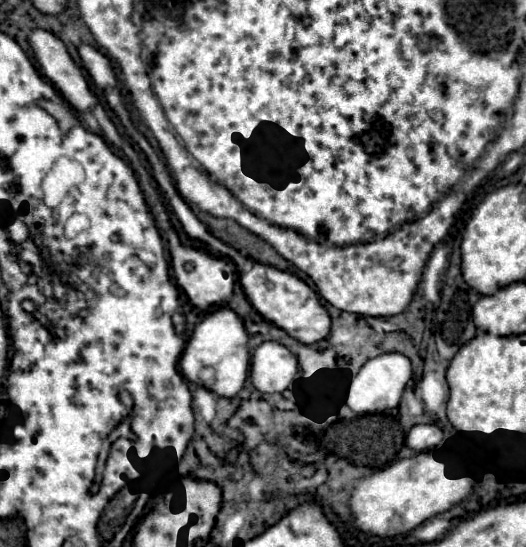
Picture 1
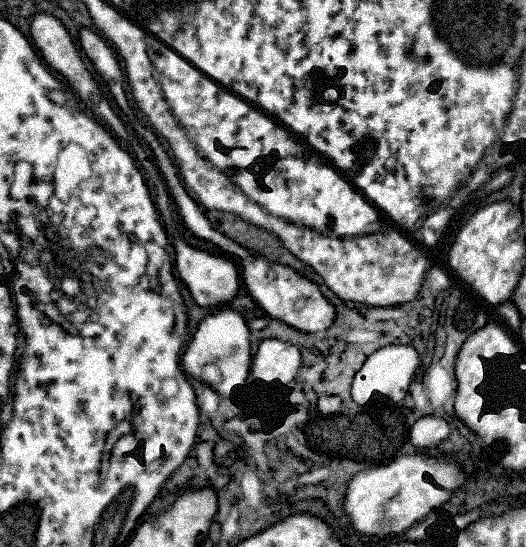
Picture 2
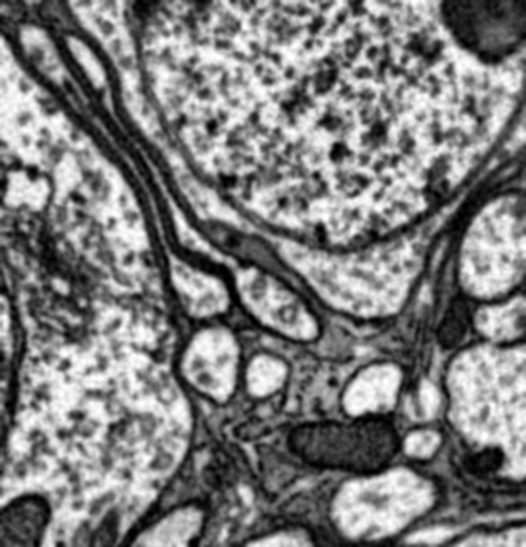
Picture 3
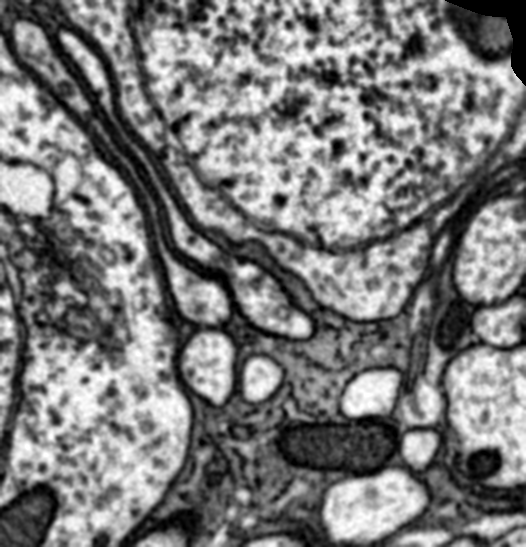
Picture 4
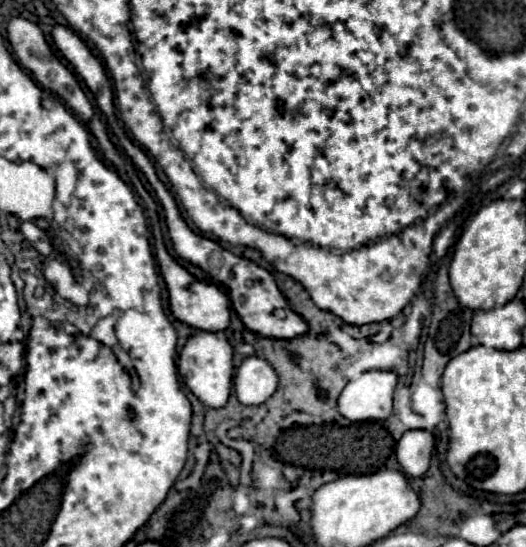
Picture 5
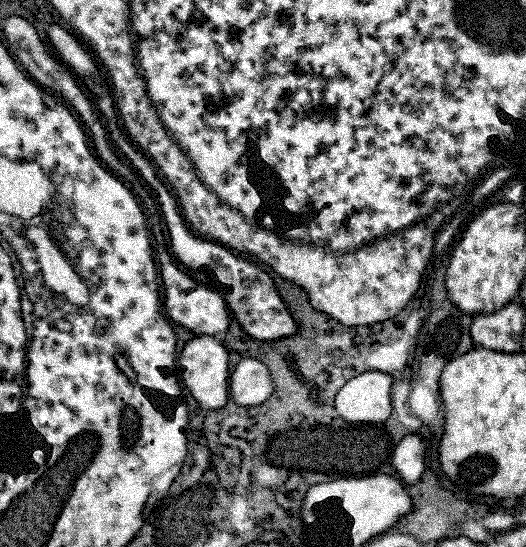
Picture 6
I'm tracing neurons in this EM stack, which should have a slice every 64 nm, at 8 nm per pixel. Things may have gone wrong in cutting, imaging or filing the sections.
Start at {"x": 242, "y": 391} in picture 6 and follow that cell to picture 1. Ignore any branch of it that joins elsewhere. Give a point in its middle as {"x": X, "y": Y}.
{"x": 274, "y": 367}

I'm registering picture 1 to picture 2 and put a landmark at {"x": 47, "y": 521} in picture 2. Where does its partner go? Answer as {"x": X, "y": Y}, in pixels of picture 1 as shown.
{"x": 46, "y": 522}

